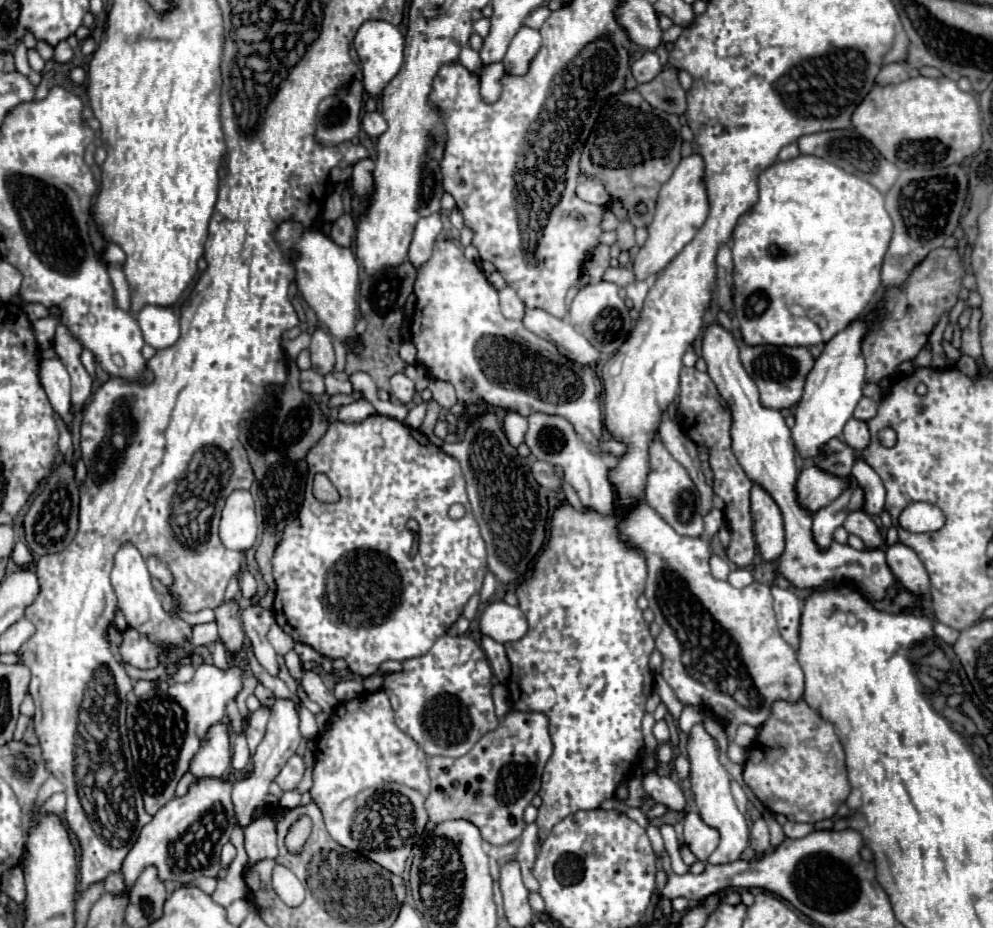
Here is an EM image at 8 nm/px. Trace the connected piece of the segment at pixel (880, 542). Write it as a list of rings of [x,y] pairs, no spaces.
[[[852,512],[846,518],[844,528],[850,534],[856,534],[868,548],[884,548],[884,538],[882,538],[878,526],[874,524],[874,520],[866,512]]]

